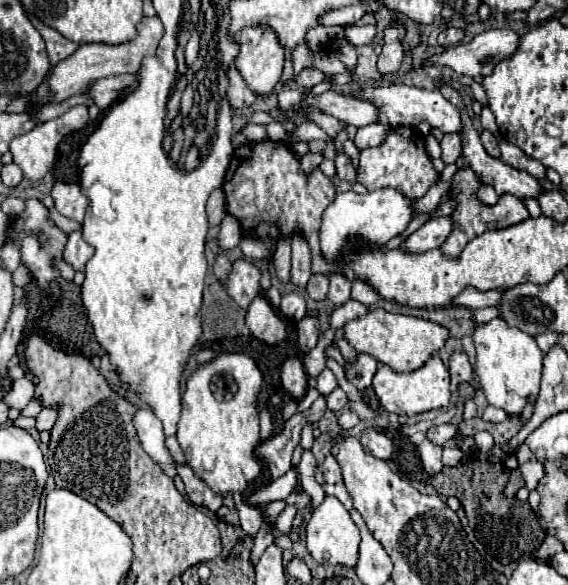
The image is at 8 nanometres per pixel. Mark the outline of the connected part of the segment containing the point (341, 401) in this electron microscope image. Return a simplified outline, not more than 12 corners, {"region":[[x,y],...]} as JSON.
{"region":[[337,386],[327,396],[329,410],[341,410],[347,394]]}

